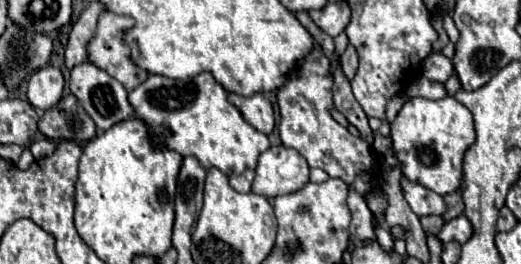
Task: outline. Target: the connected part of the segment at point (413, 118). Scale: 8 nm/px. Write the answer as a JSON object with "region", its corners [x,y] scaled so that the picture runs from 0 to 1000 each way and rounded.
{"region":[[[814,367],[783,375],[756,451],[749,511],[772,655],[787,686],[841,739],[860,739],[883,716],[891,580],[914,527],[906,428],[887,390],[879,390],[871,367],[852,367],[841,383]]]}

